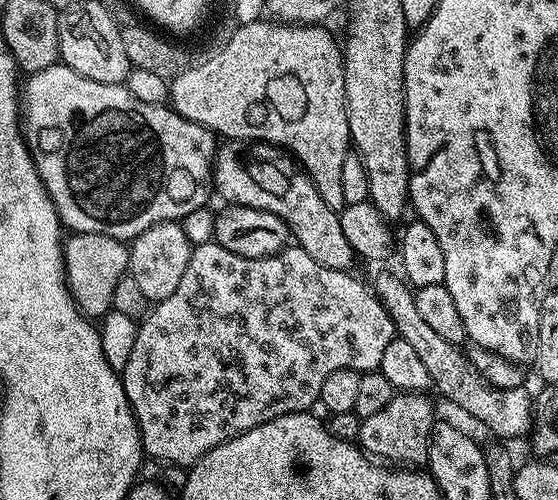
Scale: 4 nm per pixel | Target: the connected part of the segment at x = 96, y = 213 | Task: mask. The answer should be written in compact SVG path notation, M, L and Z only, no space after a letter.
M60 61L49 69L33 71L26 76L21 87L21 119L25 124L25 142L31 151L33 165L45 185L47 195L53 201L60 224L72 232L101 233L114 239L133 241L153 225L181 221L189 213L193 213L193 209L208 206L207 194L210 196L213 191L213 164L217 150L216 132L181 117L170 106L145 105L145 101L137 101L137 97L133 97L133 93L129 93L126 86L118 83L89 81L81 77L81 73L69 69Z

